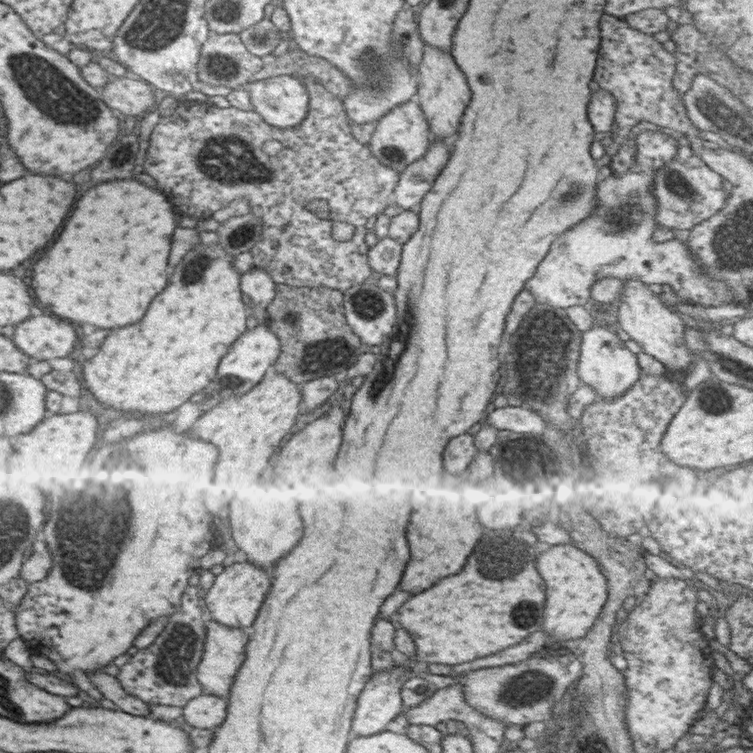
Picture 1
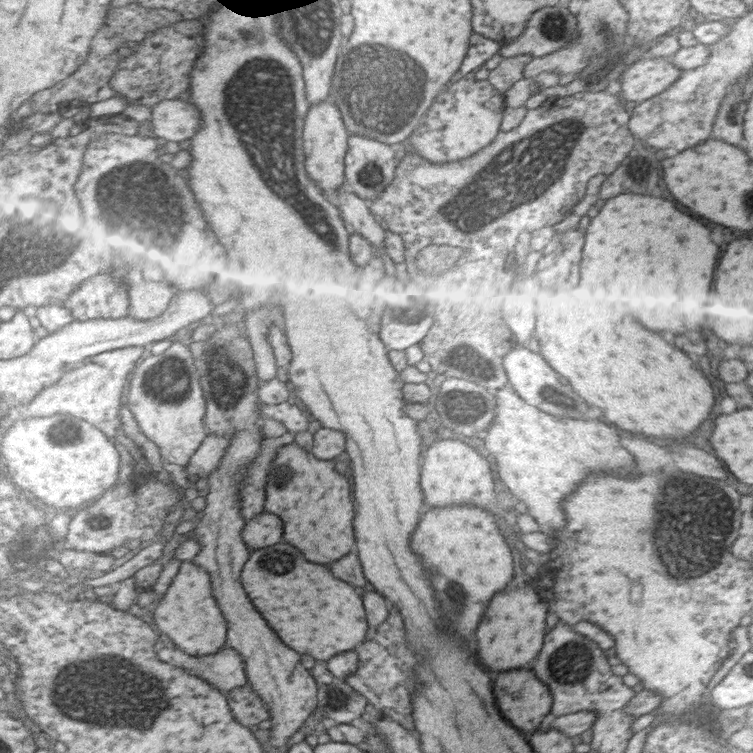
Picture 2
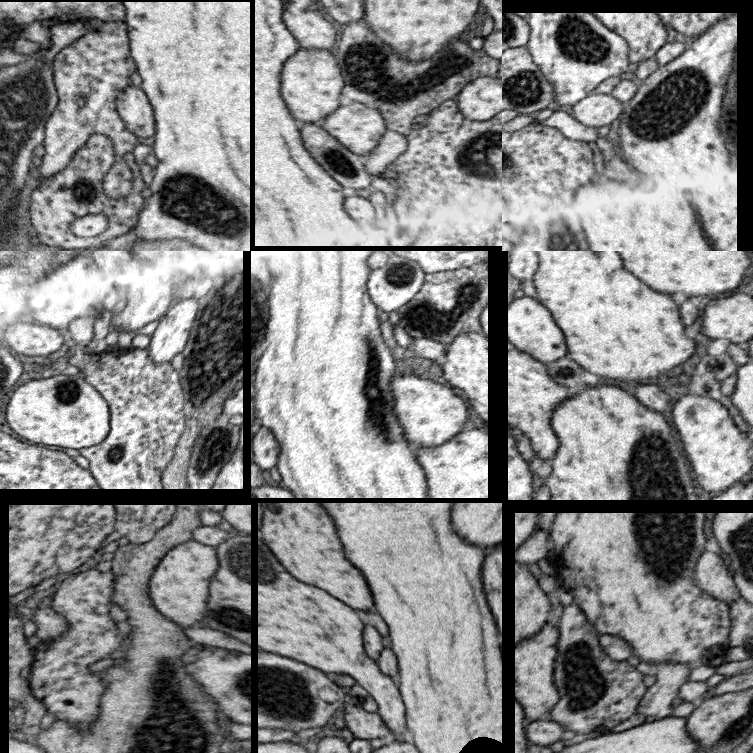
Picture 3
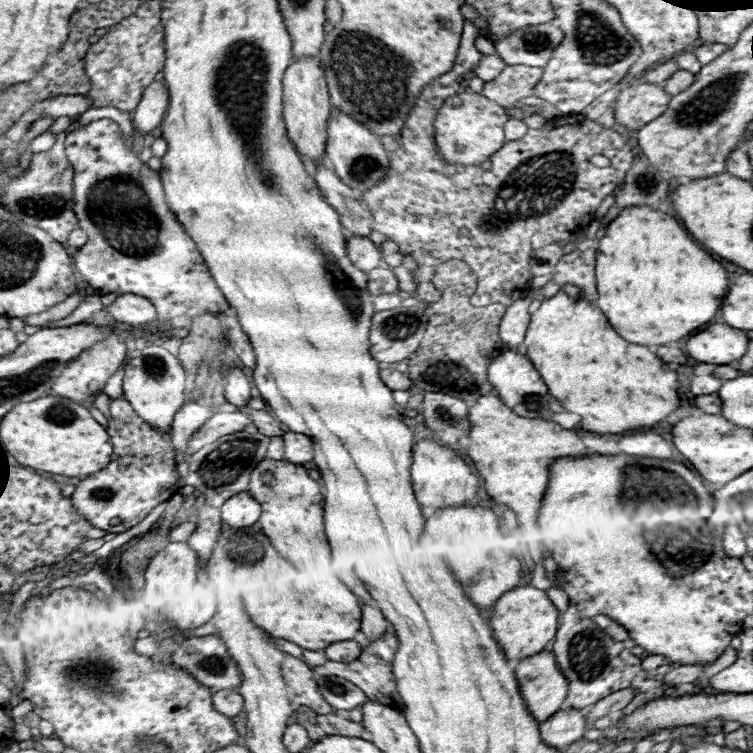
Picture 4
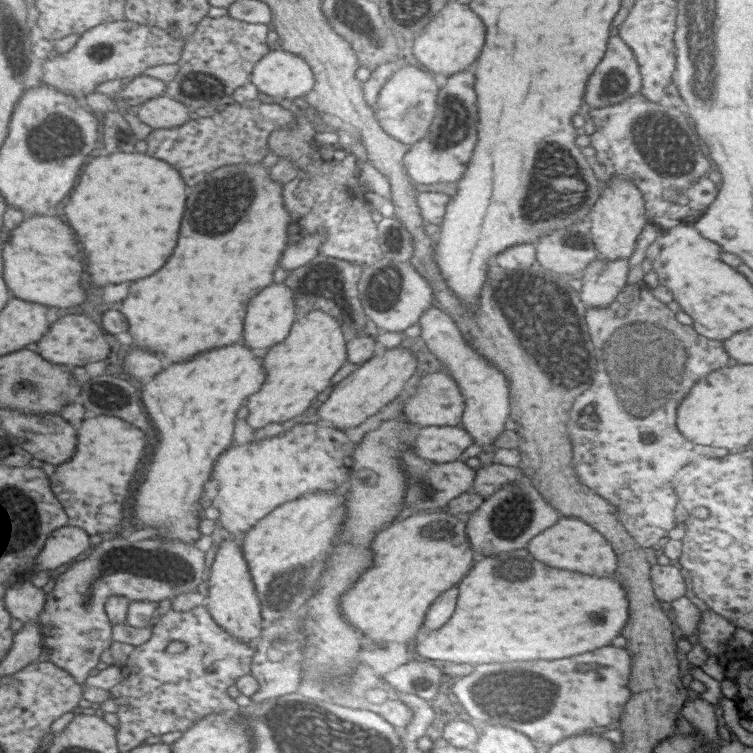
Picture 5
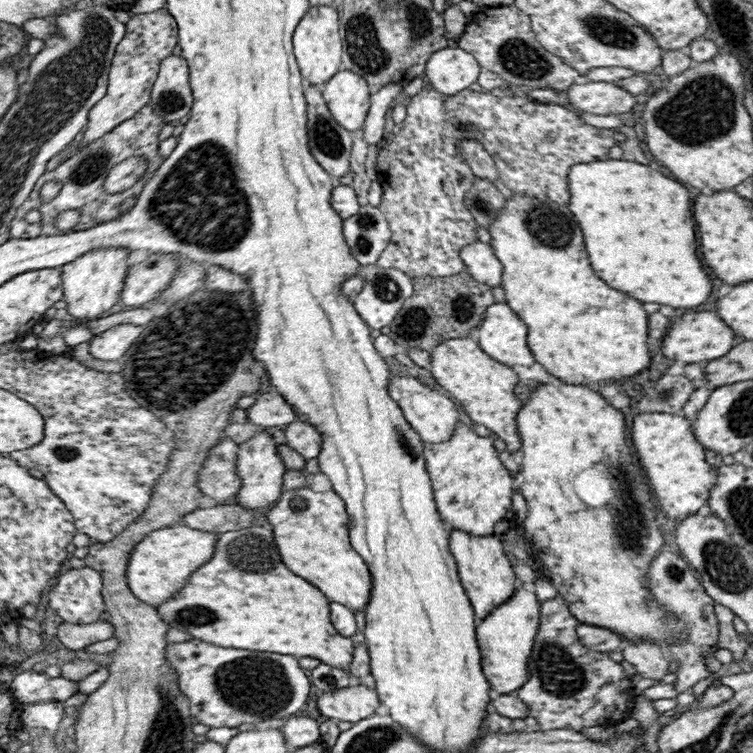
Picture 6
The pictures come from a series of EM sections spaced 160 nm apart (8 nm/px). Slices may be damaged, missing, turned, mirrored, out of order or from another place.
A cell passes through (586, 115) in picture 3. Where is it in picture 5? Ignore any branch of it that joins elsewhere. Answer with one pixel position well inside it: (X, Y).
(164, 112)

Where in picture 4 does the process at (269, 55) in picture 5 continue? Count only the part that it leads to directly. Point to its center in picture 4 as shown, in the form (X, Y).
(471, 129)

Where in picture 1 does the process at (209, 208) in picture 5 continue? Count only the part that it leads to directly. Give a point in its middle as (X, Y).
(153, 366)

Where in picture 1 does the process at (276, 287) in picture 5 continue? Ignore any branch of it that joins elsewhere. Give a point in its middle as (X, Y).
(252, 354)

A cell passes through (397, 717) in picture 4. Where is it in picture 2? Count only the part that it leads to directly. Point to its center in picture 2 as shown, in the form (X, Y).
(408, 751)

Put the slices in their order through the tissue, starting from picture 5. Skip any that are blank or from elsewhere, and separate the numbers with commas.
5, 6, 3, 1, 4, 2

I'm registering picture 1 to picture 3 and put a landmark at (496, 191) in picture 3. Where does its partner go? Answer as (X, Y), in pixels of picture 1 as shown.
(270, 191)

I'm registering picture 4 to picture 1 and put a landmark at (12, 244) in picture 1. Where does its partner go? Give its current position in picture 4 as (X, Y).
(737, 255)

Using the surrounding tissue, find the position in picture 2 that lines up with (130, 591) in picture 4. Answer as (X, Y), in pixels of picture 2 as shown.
(148, 601)

